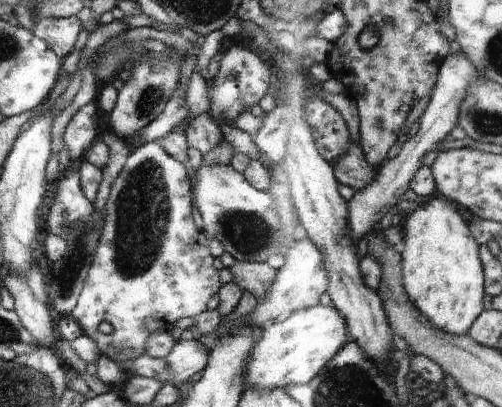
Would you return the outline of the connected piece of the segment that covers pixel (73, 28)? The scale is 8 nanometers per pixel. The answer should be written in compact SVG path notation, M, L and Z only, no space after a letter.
M70 16L67 18L42 19L34 25L31 32L45 41L58 57L65 58L70 55L78 33L83 28L83 24L76 16Z

